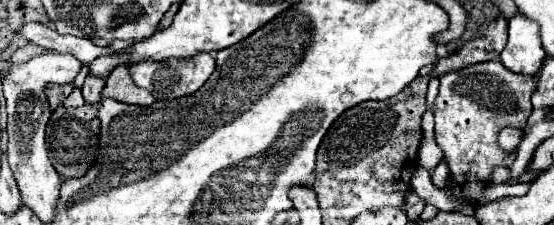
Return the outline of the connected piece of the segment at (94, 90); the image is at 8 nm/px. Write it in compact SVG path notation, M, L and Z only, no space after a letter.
M88 76L84 86L82 86L82 96L86 100L86 104L96 104L102 100L102 88L104 88L104 80L92 78Z

